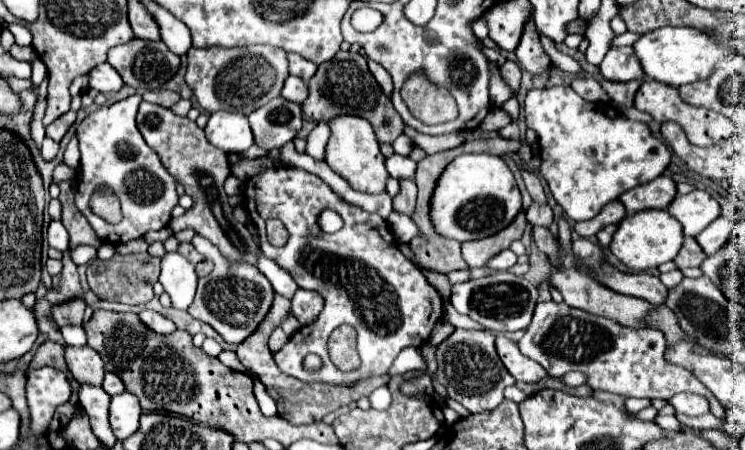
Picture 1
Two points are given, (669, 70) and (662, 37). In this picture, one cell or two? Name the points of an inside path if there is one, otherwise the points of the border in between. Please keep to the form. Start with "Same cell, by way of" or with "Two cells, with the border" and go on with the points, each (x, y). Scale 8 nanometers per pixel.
Same cell, by way of (672, 50)

